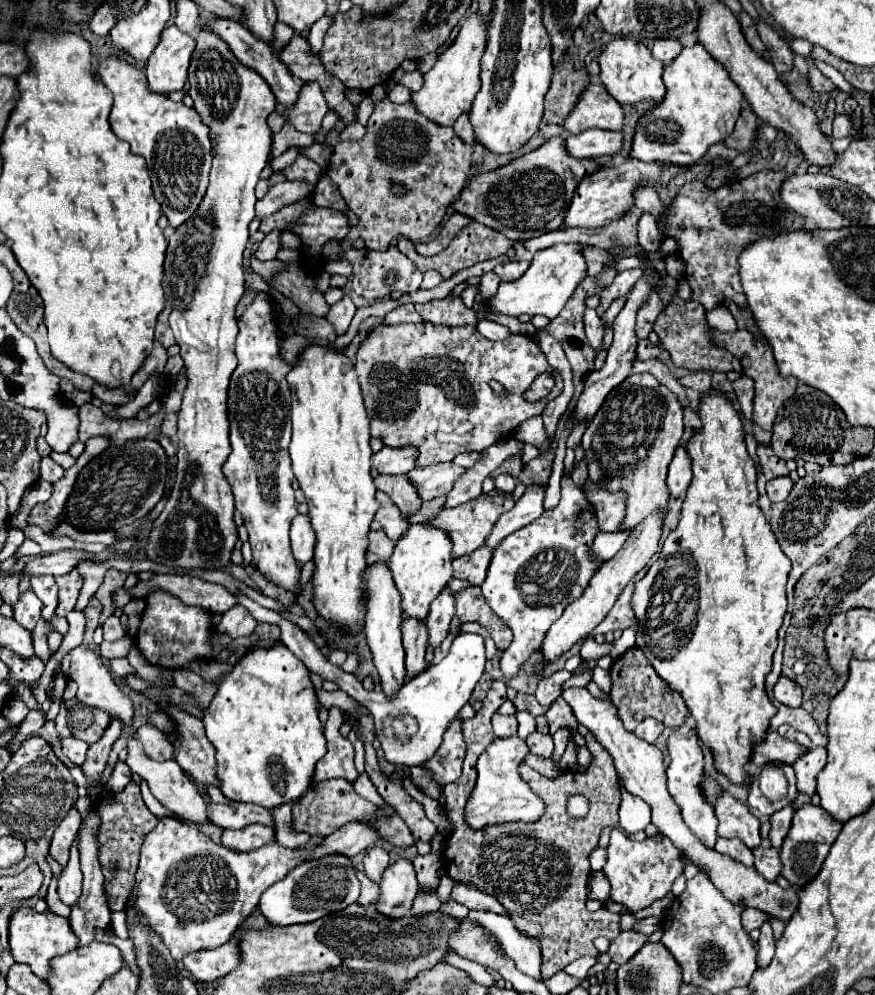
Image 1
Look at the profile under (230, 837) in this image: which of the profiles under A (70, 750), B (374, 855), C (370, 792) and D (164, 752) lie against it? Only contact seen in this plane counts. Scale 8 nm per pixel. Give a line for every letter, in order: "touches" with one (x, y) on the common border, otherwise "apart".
A: apart
B: apart
C: apart
D: apart

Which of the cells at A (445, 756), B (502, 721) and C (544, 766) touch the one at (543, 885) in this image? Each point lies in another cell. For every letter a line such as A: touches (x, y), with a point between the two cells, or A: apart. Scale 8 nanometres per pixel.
A: touches (464, 756)
B: touches (491, 724)
C: touches (539, 772)

